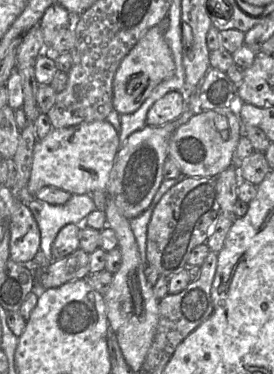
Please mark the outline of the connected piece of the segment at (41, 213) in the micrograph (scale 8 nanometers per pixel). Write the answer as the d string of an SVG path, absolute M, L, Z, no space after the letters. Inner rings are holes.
M72 194L62 205L49 204L41 199L33 199L25 204L31 210L40 231L40 250L47 259L47 265L53 262L52 244L62 227L67 224L85 224L85 218L96 209L93 200L87 195Z

